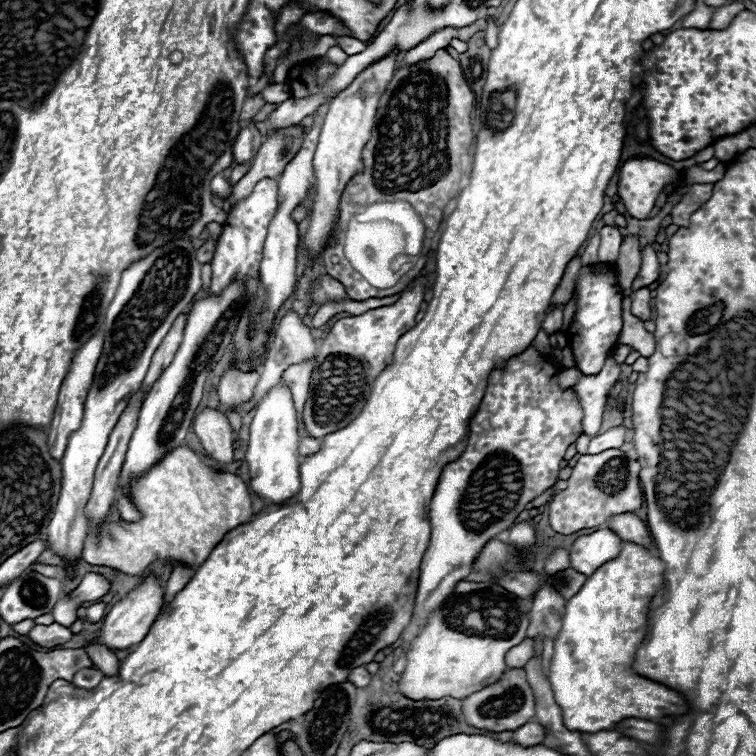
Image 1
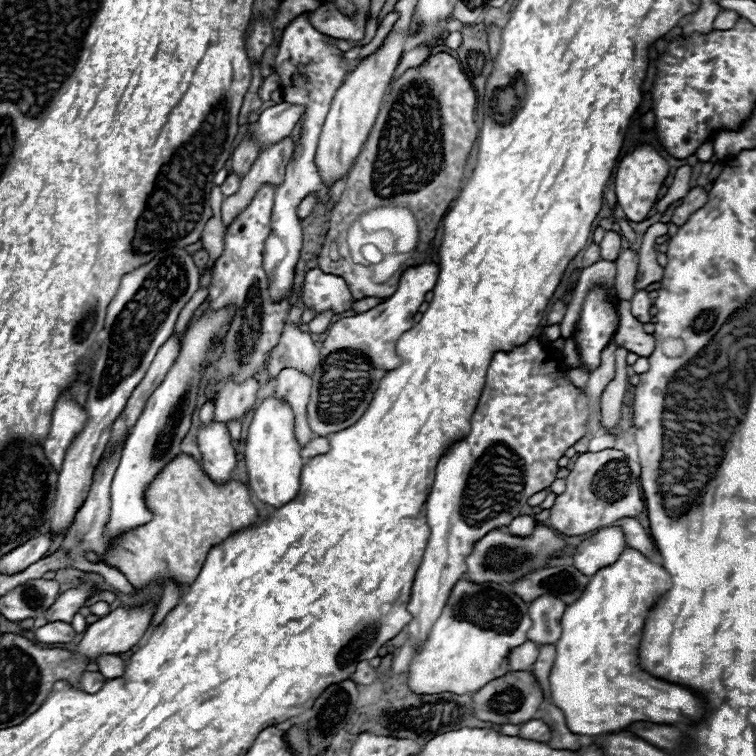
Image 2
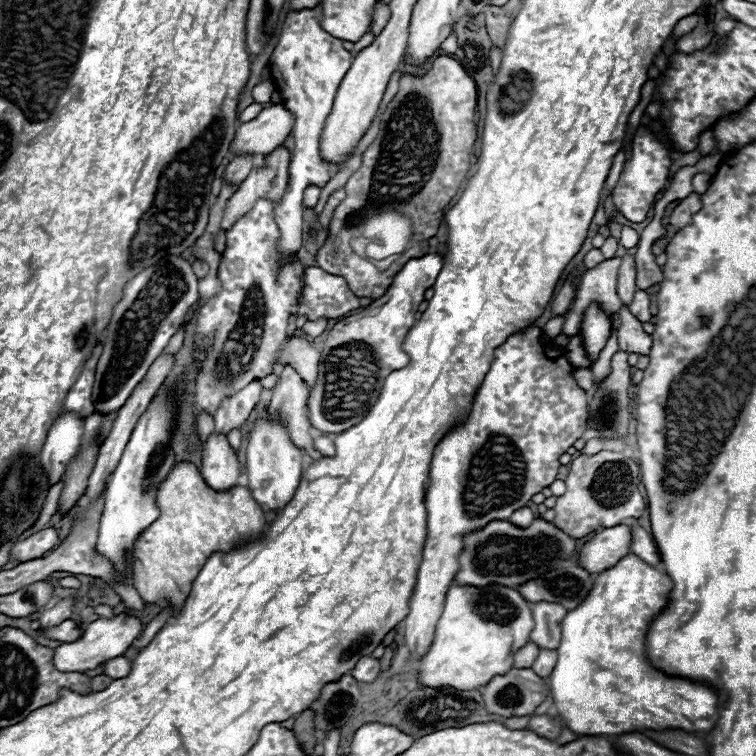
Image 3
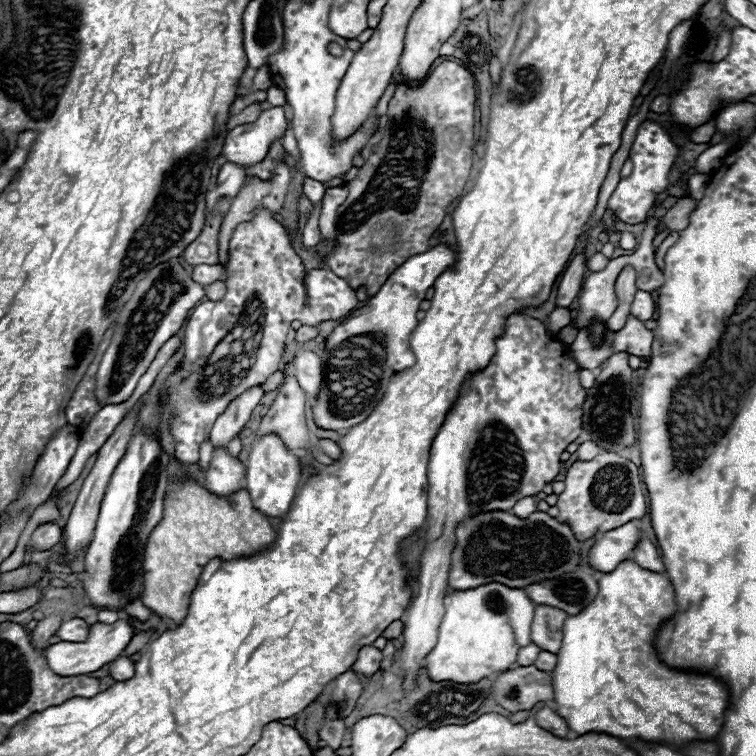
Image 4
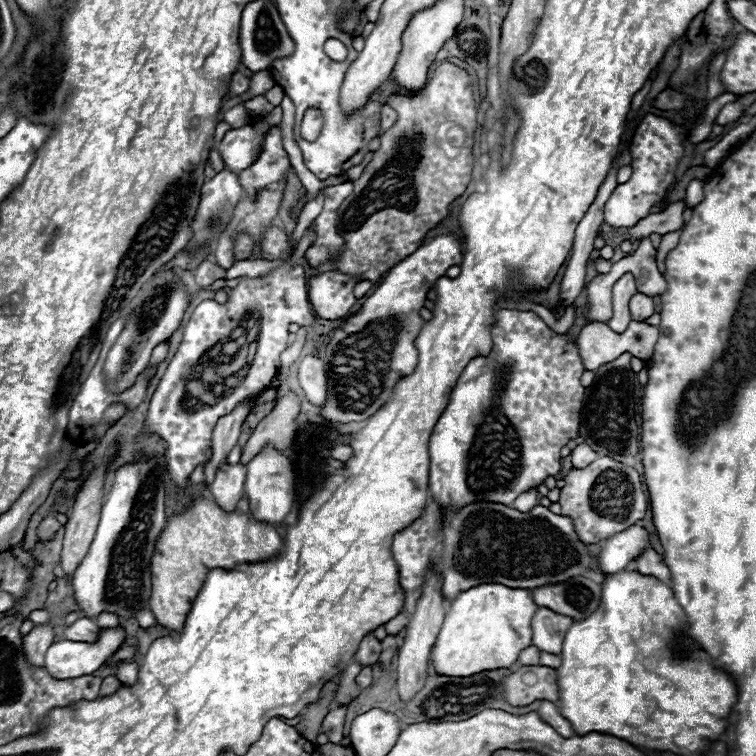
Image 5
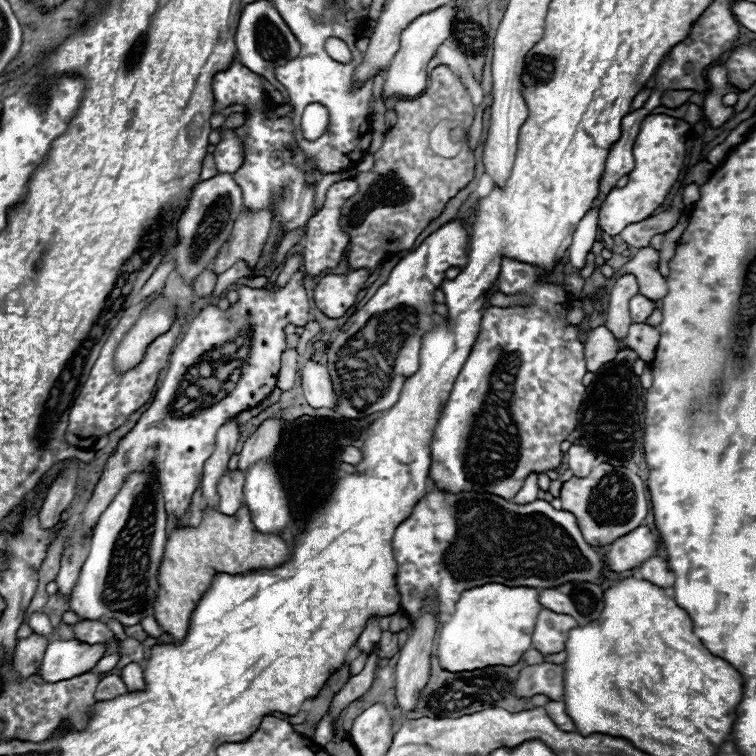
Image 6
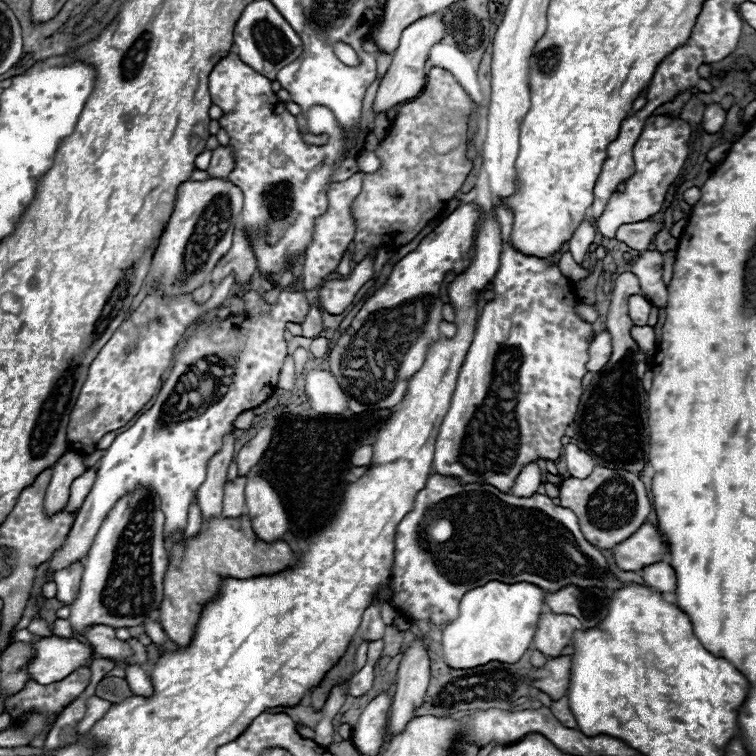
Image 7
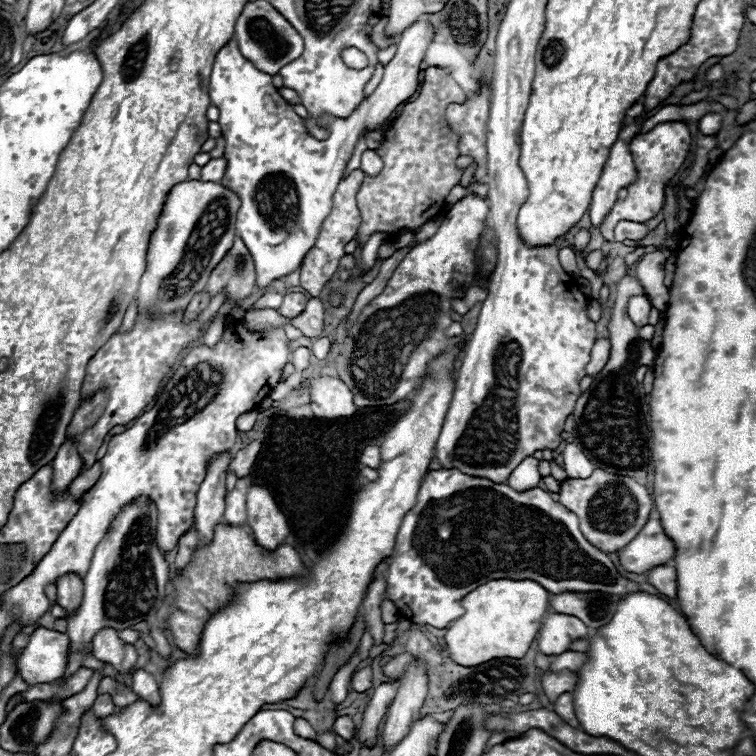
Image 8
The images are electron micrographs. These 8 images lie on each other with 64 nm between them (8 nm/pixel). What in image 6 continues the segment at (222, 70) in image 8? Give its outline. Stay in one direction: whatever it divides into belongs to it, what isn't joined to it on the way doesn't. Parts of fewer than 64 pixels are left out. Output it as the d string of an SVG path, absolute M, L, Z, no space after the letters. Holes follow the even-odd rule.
M440 6L428 14L420 14L408 28L402 32L400 38L400 52L396 52L388 72L386 72L386 86L384 86L384 96L386 98L414 98L426 88L428 80L428 62L436 54L438 46L452 34L452 22L456 20L458 6ZM238 60L232 62L232 66L224 72L218 72L212 82L216 102L222 106L230 104L246 104L246 124L242 128L236 128L244 140L244 164L240 170L236 170L232 176L236 184L240 184L244 192L244 206L252 210L260 210L264 206L272 206L274 218L282 222L286 230L294 230L306 224L306 220L312 216L312 200L314 200L314 186L308 186L302 180L300 170L312 170L306 162L306 156L296 146L292 136L292 120L288 116L278 118L274 114L276 106L270 104L266 92L260 86L260 76L242 66ZM288 146L294 148L294 152L288 150ZM290 180L290 182L288 182Z

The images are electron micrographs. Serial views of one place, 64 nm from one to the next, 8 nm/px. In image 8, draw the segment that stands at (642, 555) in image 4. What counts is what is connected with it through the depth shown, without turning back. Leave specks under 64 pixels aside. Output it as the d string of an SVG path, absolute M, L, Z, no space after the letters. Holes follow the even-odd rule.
M656 566L650 572L646 572L648 582L664 596L676 598L676 570L674 566Z

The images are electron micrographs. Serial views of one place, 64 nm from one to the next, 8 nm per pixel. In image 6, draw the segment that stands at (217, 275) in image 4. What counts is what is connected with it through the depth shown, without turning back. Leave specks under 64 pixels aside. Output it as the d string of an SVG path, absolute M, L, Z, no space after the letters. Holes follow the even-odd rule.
M206 268L200 276L198 276L198 280L194 282L194 290L196 290L196 294L200 294L200 296L206 296L206 294L210 294L212 290L214 290L214 284L216 284L216 272L212 270L212 268Z

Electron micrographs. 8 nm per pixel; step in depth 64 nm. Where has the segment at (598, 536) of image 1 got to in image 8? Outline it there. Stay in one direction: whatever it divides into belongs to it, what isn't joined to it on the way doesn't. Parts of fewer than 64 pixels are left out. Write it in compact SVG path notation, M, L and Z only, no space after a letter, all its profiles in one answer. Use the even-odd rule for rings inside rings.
M650 518L634 540L618 550L620 566L628 572L644 574L648 568L668 564L674 558L674 544L662 530L660 520Z

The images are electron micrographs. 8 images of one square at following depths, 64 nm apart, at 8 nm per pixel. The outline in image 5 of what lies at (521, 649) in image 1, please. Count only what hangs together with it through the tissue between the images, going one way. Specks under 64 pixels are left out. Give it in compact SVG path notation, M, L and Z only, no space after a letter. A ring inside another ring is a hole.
M528 646L528 648L524 648L524 650L520 652L520 656L518 656L518 662L520 662L522 666L538 664L538 660L540 660L540 650L538 650L536 646Z

